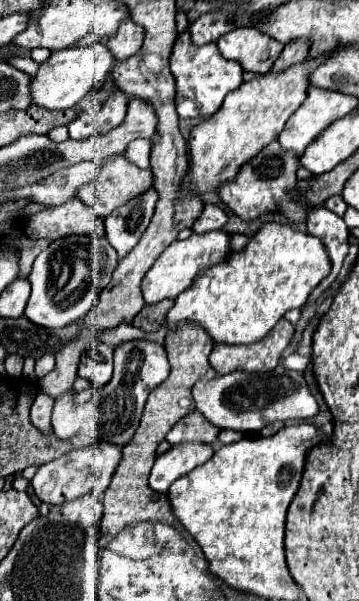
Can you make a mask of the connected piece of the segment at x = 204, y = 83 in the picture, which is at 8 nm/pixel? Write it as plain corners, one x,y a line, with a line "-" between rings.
189,27
177,37
177,41
173,45
171,73
175,77
175,107
177,107
177,113
181,119
211,117
223,103
225,95
229,91
235,91
243,83
241,65
237,61
229,61
229,59
221,57
215,43
207,43
201,47
193,45

